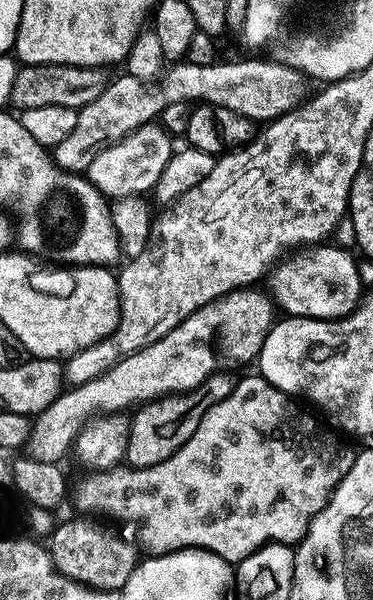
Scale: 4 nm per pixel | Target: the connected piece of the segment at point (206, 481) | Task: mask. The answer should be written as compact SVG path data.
M253 375L253 377L244 377L241 381L239 378L233 384L230 395L226 395L226 399L222 399L222 403L214 403L214 407L210 407L210 411L206 411L206 415L202 415L202 423L198 423L198 431L194 431L194 435L190 435L190 439L186 439L186 443L182 443L182 447L178 447L178 451L174 451L174 455L170 455L170 459L145 469L117 467L95 472L89 476L92 478L86 480L77 491L75 488L74 497L76 493L76 505L80 508L77 510L88 515L100 515L100 512L113 513L114 516L122 517L126 521L140 521L138 545L149 557L177 553L179 549L205 549L218 555L223 561L239 563L242 559L246 559L246 555L258 551L269 543L295 546L307 535L308 525L318 515L318 511L322 511L322 507L332 498L336 484L346 475L346 471L350 471L357 454L357 450L351 449L347 445L349 442L343 436L337 435L335 432L332 432L333 434L316 433L315 419L310 414L296 409L295 404L297 405L297 402L289 394L274 387L264 377Z

